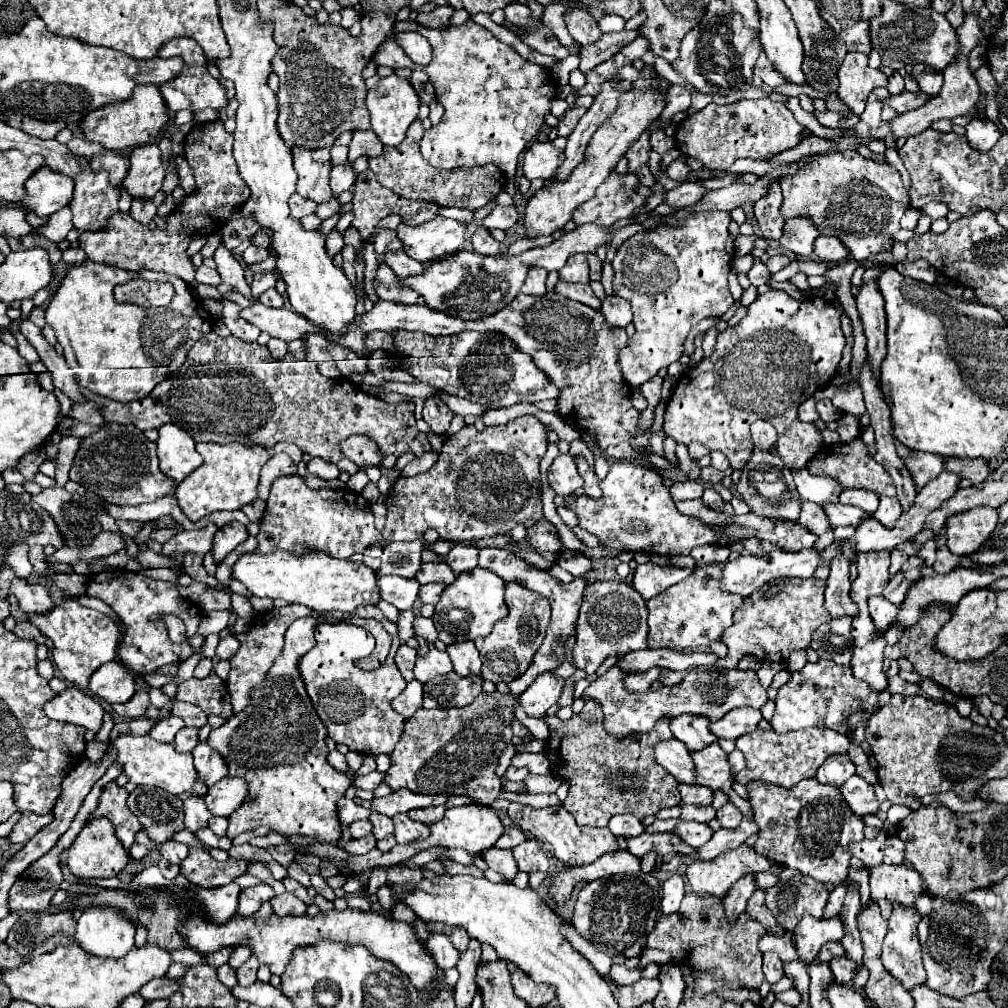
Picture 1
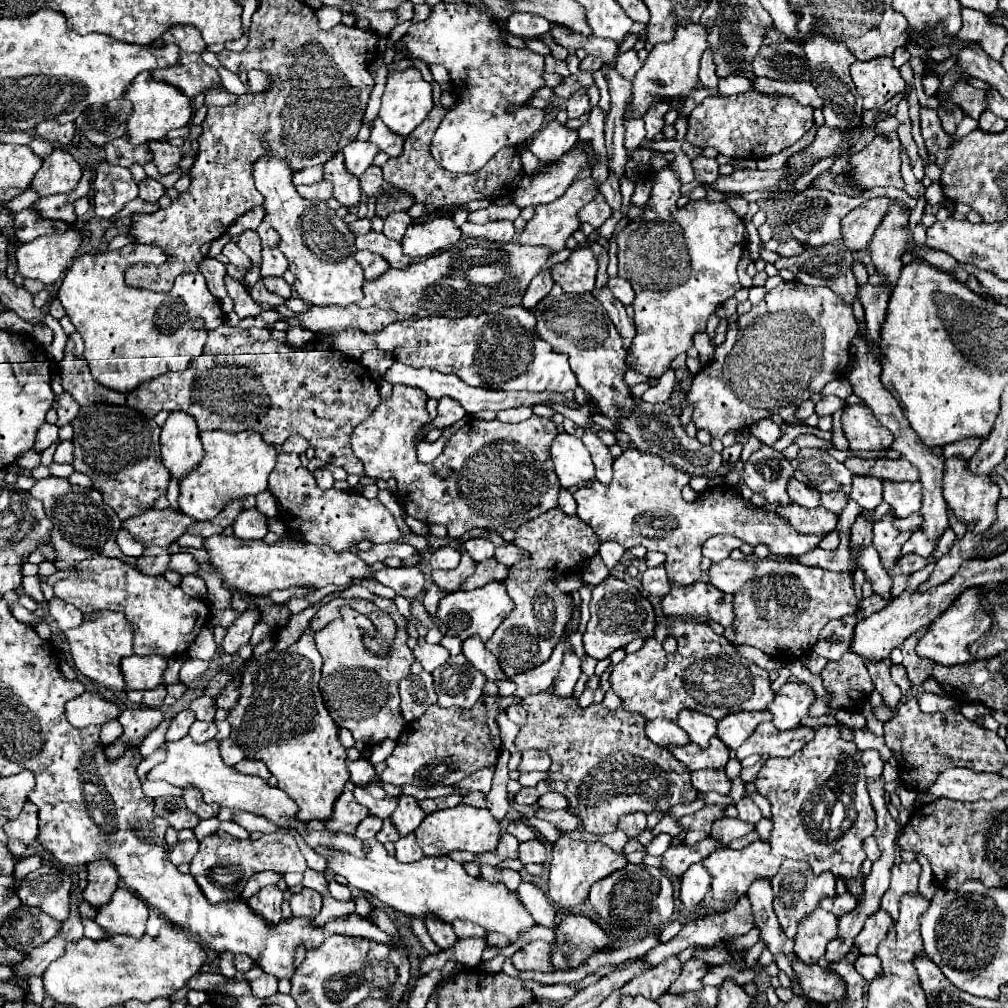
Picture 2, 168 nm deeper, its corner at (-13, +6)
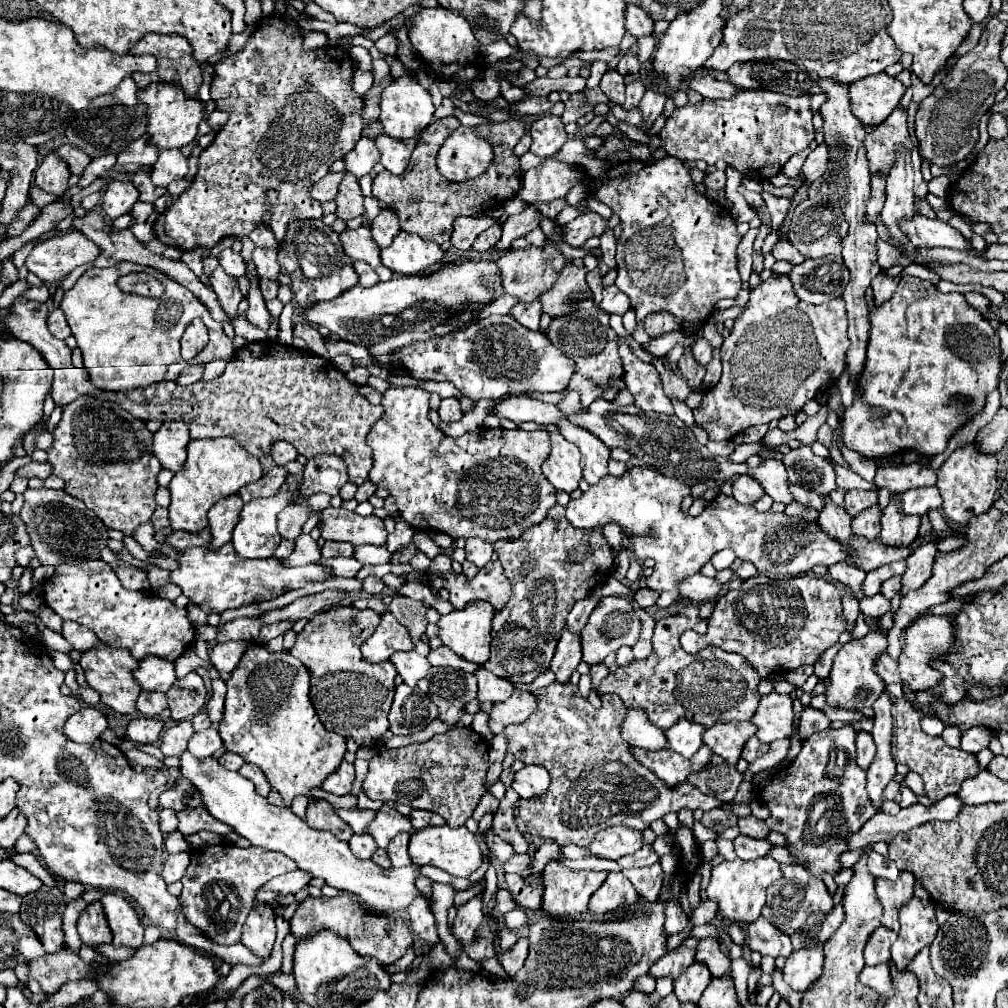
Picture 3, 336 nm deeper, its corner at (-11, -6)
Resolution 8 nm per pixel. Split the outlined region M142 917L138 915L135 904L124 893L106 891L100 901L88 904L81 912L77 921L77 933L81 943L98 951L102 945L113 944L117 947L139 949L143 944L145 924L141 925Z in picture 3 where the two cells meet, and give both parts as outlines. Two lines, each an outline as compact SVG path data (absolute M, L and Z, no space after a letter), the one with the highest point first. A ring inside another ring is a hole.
M106 891L100 904L112 933L113 946L139 949L144 945L145 924L141 925L142 917L124 893Z
M100 901L88 904L77 921L77 933L81 943L93 950L112 943L112 933L105 919Z

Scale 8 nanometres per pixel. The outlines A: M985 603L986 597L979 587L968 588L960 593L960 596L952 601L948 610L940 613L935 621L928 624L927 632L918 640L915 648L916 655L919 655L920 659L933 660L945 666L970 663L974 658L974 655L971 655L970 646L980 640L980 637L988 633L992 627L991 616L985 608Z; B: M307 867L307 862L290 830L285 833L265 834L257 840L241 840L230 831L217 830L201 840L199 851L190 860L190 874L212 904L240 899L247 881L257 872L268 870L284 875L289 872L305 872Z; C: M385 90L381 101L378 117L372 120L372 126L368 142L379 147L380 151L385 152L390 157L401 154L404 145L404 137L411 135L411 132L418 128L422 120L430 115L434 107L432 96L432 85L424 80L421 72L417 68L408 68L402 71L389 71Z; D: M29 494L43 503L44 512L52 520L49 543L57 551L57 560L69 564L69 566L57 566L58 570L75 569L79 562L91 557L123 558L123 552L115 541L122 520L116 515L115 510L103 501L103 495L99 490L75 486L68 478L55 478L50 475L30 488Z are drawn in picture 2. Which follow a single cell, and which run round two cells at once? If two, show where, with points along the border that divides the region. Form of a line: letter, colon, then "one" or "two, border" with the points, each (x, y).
A: one
B: one
C: two, border (378, 116), (393, 131), (403, 137)
D: one

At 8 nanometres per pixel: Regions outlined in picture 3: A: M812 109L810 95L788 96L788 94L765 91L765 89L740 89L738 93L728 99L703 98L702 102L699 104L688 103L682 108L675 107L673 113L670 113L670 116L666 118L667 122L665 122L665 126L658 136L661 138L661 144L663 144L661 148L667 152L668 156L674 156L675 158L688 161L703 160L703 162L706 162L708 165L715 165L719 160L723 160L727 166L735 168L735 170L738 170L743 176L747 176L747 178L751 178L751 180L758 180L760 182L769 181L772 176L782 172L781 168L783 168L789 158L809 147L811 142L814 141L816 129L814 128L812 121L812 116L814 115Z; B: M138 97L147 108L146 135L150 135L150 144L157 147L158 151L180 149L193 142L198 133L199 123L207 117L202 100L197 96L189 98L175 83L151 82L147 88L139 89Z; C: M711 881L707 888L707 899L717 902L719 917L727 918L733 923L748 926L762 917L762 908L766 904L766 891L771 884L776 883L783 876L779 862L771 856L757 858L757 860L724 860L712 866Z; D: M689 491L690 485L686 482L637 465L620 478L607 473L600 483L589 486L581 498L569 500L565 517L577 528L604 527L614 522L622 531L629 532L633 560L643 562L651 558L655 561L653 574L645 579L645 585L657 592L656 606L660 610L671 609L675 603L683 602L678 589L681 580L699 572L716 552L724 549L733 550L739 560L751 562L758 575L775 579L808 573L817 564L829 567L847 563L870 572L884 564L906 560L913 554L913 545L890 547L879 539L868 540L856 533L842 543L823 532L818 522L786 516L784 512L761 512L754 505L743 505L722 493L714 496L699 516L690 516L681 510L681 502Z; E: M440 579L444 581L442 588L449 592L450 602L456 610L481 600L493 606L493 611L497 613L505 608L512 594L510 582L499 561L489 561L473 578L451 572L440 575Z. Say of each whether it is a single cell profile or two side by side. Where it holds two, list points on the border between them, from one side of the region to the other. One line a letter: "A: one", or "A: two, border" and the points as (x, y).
A: one
B: one
C: one
D: one
E: one

